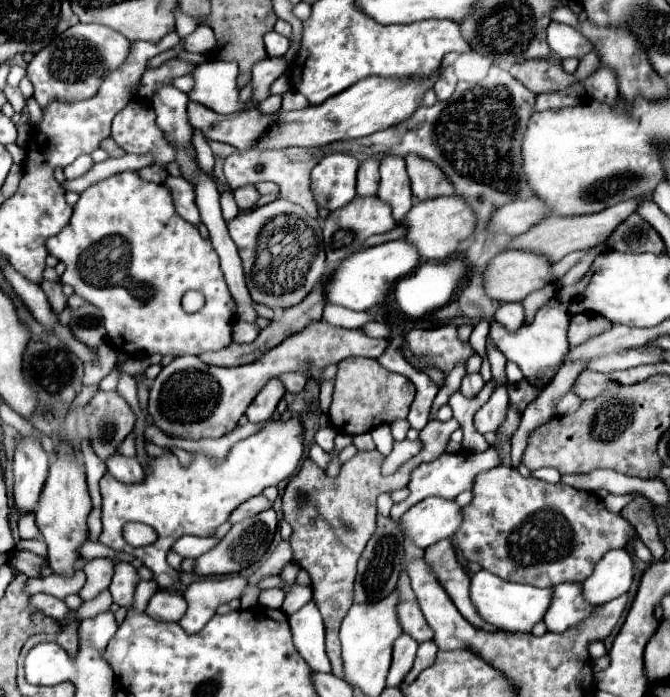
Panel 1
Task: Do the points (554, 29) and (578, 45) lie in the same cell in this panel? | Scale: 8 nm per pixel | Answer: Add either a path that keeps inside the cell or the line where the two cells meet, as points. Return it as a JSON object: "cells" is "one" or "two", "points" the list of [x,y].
{"cells":"one","points":[[566,39]]}

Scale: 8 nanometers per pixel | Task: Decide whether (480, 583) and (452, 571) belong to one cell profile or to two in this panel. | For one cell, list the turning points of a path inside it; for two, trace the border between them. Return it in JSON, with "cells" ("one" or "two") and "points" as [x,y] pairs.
{"cells":"two","points":[[472,574],[470,596],[473,605],[475,605],[477,611],[487,623],[500,627],[503,631]]}

